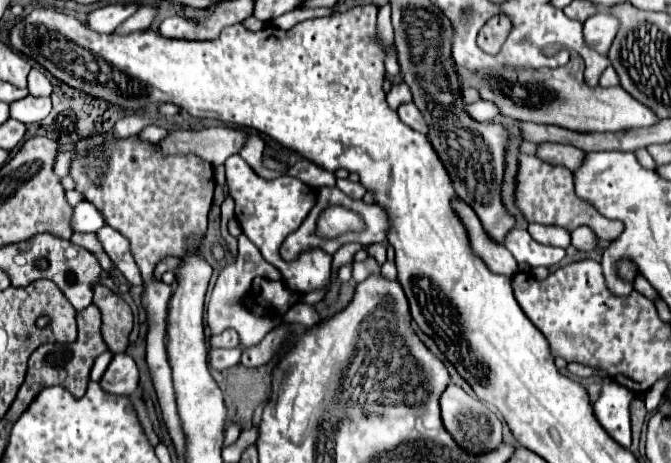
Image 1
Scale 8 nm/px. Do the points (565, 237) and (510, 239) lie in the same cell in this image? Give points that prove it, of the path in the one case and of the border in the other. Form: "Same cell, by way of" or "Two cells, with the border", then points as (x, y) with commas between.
Two cells, with the border (528, 230), (529, 234), (537, 242), (539, 242), (539, 244), (544, 244), (545, 246), (556, 246), (565, 249)

